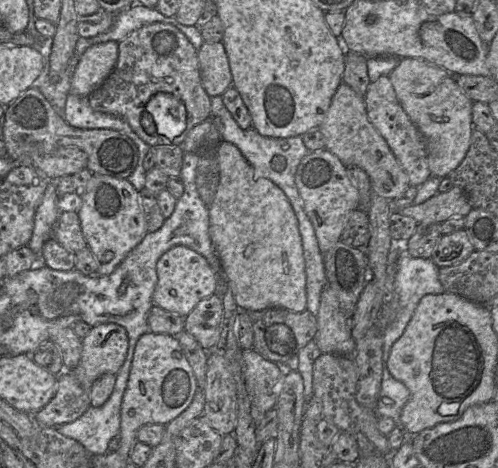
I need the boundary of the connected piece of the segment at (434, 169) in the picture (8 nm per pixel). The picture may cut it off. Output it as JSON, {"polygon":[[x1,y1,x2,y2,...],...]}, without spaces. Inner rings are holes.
{"polygon":[[403,58,389,75,402,108,422,134,431,175,446,178,464,159,472,131,472,104,457,85,455,76,445,69,417,58]]}

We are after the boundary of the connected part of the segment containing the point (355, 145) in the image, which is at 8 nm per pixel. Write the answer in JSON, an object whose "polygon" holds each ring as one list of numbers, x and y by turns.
{"polygon":[[342,82,337,88,326,117,320,126,325,138,324,149,336,155,347,167,357,166,370,178,372,191,393,200,410,186,409,178,389,145,369,121,363,96]]}

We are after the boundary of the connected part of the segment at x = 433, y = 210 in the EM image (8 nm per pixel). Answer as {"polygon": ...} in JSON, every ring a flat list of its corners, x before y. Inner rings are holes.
{"polygon":[[454,186,448,192,438,192,424,203,412,203,400,209,400,214,412,217,419,224,430,224,442,223,454,217,465,217,471,209,464,190]]}

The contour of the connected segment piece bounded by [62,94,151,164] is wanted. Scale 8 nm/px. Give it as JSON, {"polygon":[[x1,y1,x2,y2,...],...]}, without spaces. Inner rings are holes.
{"polygon":[[69,94,62,116,68,124,78,129,112,129,125,134,138,148,138,164,143,164,145,157,151,149,122,118,95,112,89,105,88,97]]}

